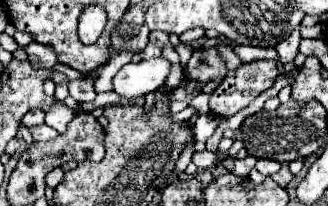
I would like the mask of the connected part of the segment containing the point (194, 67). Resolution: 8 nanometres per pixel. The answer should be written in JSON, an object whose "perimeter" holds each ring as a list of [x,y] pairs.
{"perimeter":[[[217,46],[195,50],[187,62],[185,74],[189,80],[205,84],[209,80],[221,80],[227,74],[227,66],[217,52]]]}

